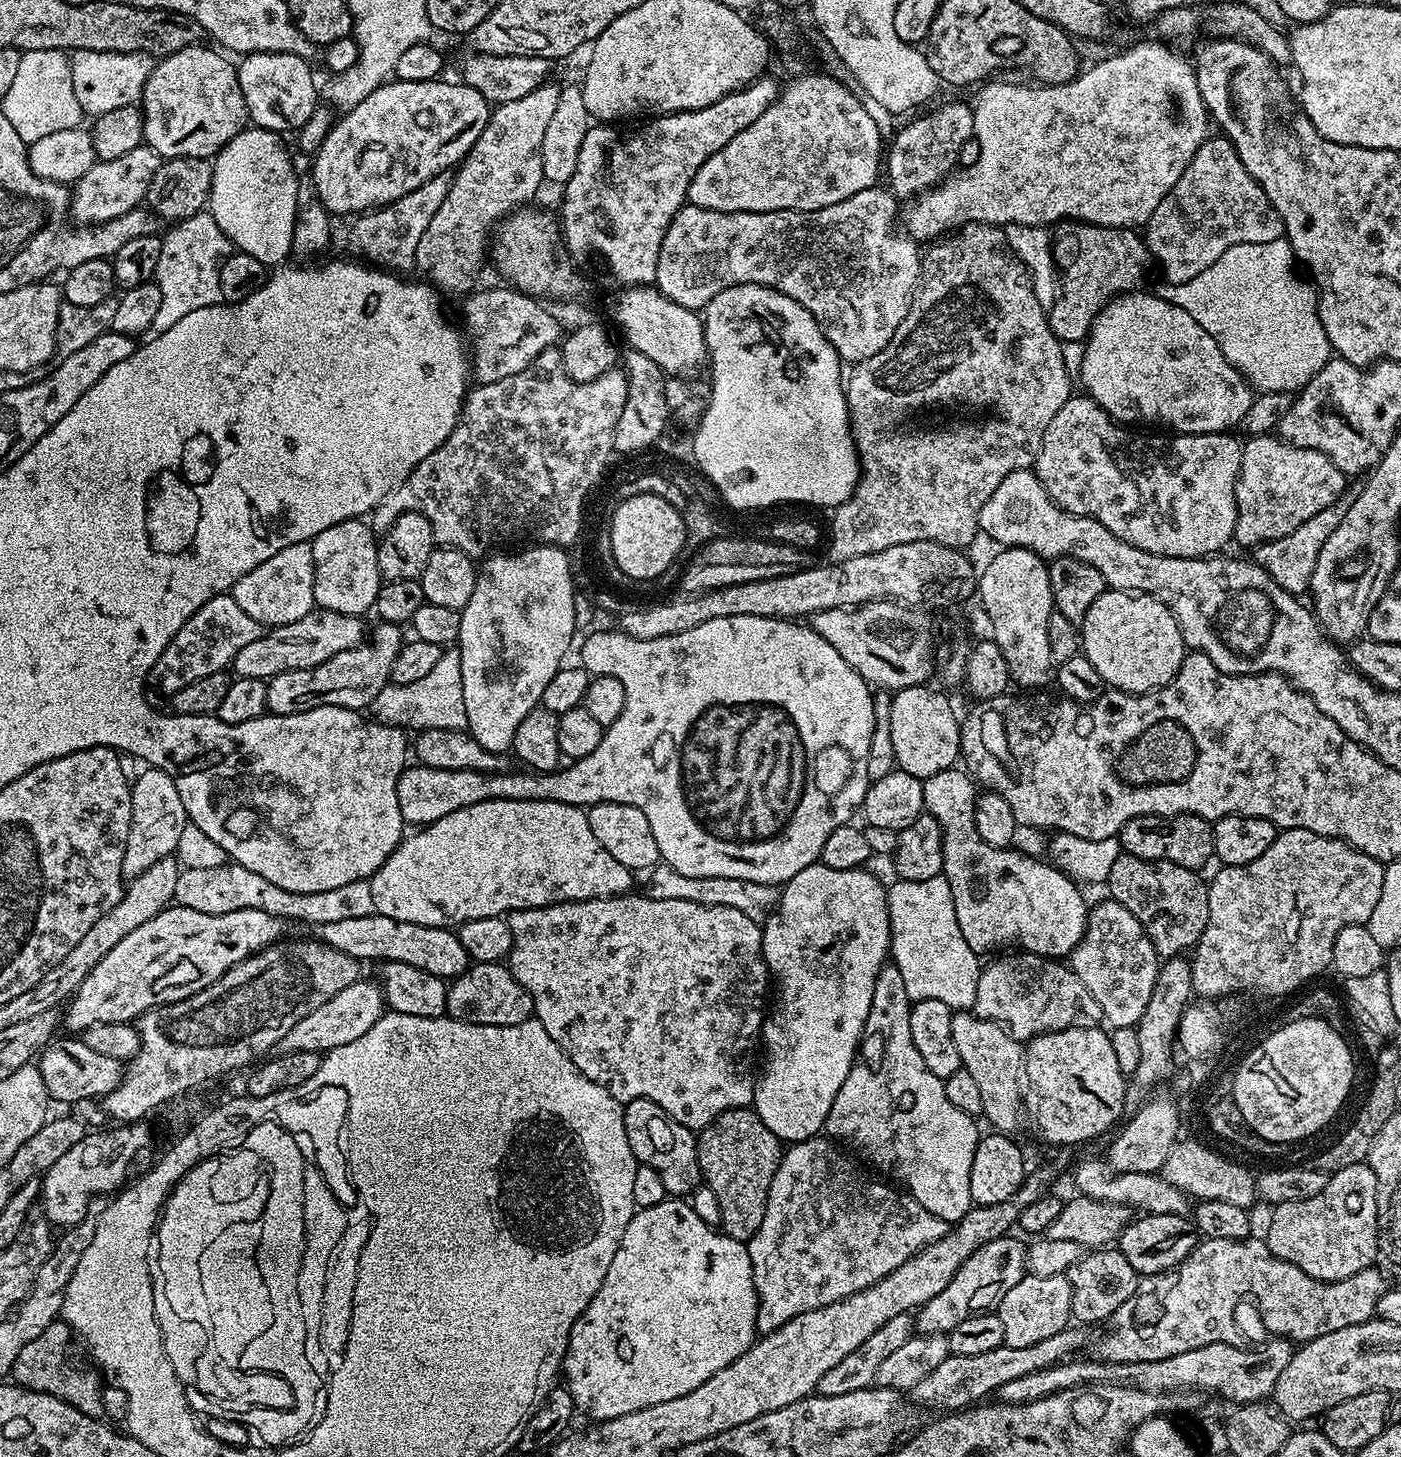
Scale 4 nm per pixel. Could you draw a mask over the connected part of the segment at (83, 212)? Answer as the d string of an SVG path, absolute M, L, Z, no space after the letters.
M139 144L130 154L122 154L122 158L97 160L82 178L76 181L70 192L70 216L77 225L91 226L113 220L130 210L141 207L148 195L148 187L158 174L162 163L160 157L148 144Z

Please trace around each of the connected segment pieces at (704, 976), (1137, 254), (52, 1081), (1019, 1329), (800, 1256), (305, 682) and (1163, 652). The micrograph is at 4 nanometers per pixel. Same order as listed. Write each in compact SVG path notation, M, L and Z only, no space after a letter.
M647 894L636 895L575 900L507 913L512 948L508 951L506 963L514 978L518 978L520 985L532 996L535 1019L540 1020L542 1026L546 1026L546 1034L550 1034L550 1038L554 1038L554 1042L562 1046L570 1062L574 1062L574 1066L578 1066L578 1070L586 1074L590 1082L602 1086L602 1090L606 1090L621 1102L654 1102L664 1111L665 1116L675 1120L677 1124L699 1130L710 1126L710 1122L714 1122L726 1110L749 1107L752 1104L752 1095L756 1092L758 1045L762 1040L766 1015L764 999L768 996L768 988L770 996L770 973L762 950L764 930L754 922L754 918L746 918L746 914L742 914L742 910L734 910L734 906L710 906L678 898L656 900Z
M1061 222L1055 225L1052 232L1052 260L1058 269L1058 292L1056 301L1047 309L1048 325L1056 339L1065 345L1072 346L1083 341L1091 330L1096 316L1109 300L1124 293L1140 290L1145 287L1144 271L1150 264L1145 237L1139 231L1121 230L1118 228L1100 228L1097 224L1079 222Z
M53 1039L38 1057L42 1082L53 1101L61 1100L65 1106L71 1106L79 1099L106 1097L110 1090L114 1090L114 1086L118 1086L118 1082L124 1077L125 1070L125 1065L121 1061L106 1058L106 1054L98 1054L90 1050L90 1046L86 1046L83 1039L60 1039Z
M1025 1274L1022 1282L1014 1286L1002 1298L998 1314L1002 1318L1002 1334L1006 1346L1034 1346L1034 1342L1042 1342L1045 1338L1051 1338L1058 1334L1058 1330L1069 1327L1072 1320L1072 1287L1067 1275L1063 1276L1034 1276Z
M831 1139L801 1140L789 1148L792 1149L781 1155L778 1170L770 1182L762 1226L758 1226L756 1233L746 1242L758 1301L756 1330L760 1334L778 1330L798 1314L830 1306L874 1286L914 1254L942 1239L950 1229L949 1221L930 1214L930 1210L907 1191L883 1179L871 1180L847 1156L849 1153L837 1147Z
M377 623L376 633L371 633L370 642L359 644L356 648L342 650L326 662L306 670L290 670L267 681L266 702L268 712L274 716L298 714L314 710L318 706L342 706L364 710L381 693L392 678L394 658L398 658L400 645L405 643L401 625Z
M1105 590L1086 610L1086 618L1079 625L1082 641L1082 655L1094 662L1098 674L1102 674L1105 685L1117 692L1139 694L1153 692L1156 688L1165 688L1178 674L1186 655L1186 645L1178 622L1172 617L1172 612L1162 601L1152 596Z

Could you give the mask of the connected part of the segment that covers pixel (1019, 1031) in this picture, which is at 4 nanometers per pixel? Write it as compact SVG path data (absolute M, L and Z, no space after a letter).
M1013 951L1013 956L997 955L983 965L978 978L978 994L974 1011L976 1015L1000 1024L1015 1040L1027 1042L1042 1032L1057 1032L1067 1028L1091 1028L1101 1023L1102 1017L1098 1002L1082 986L1078 974L1074 974L1067 963L1047 956L1035 956L1033 952Z

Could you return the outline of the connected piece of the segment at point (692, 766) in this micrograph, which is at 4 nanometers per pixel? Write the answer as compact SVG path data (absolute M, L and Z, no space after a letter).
M775 616L710 618L710 622L702 622L702 626L694 626L694 630L682 630L682 634L670 634L669 636L650 638L649 640L639 640L633 636L628 636L623 630L615 630L616 632L589 631L587 633L589 636L585 638L584 645L580 648L579 663L588 672L589 677L613 676L618 678L618 682L622 682L622 690L626 690L626 706L622 706L622 714L618 714L618 719L609 728L605 728L602 742L598 742L598 747L591 754L586 754L586 758L571 761L567 765L569 768L564 766L555 772L538 772L538 778L536 778L536 784L534 784L534 800L553 800L554 802L577 806L591 806L602 802L622 802L626 806L638 806L642 810L642 814L646 814L646 818L650 820L650 831L654 833L654 839L658 841L661 861L669 864L674 870L678 870L678 874L686 874L686 878L738 878L746 882L762 882L763 884L775 884L777 886L787 884L790 878L794 878L794 874L802 874L802 870L806 870L806 866L819 861L822 854L822 845L826 843L826 838L830 838L830 834L834 830L838 830L838 826L849 823L853 819L852 815L855 812L857 815L858 809L863 805L864 795L870 783L866 774L866 754L870 754L870 738L874 734L874 718L876 717L874 702L872 701L874 692L868 681L861 678L848 665L846 658L842 658L842 654L838 654L838 650L834 650L834 646L830 646L830 642L826 642L826 638L822 638L811 626L804 625L803 628L800 624L803 623Z

